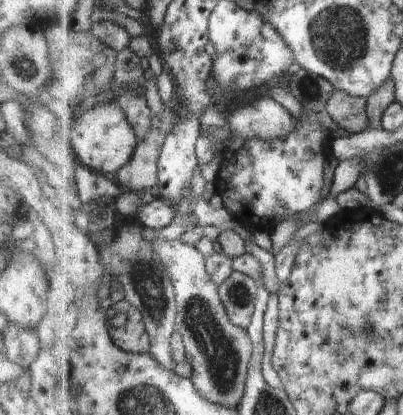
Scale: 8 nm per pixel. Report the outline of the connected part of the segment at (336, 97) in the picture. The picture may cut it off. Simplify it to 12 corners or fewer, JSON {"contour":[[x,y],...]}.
{"contour":[[336,89],[322,106],[343,130],[372,127],[368,99]]}

